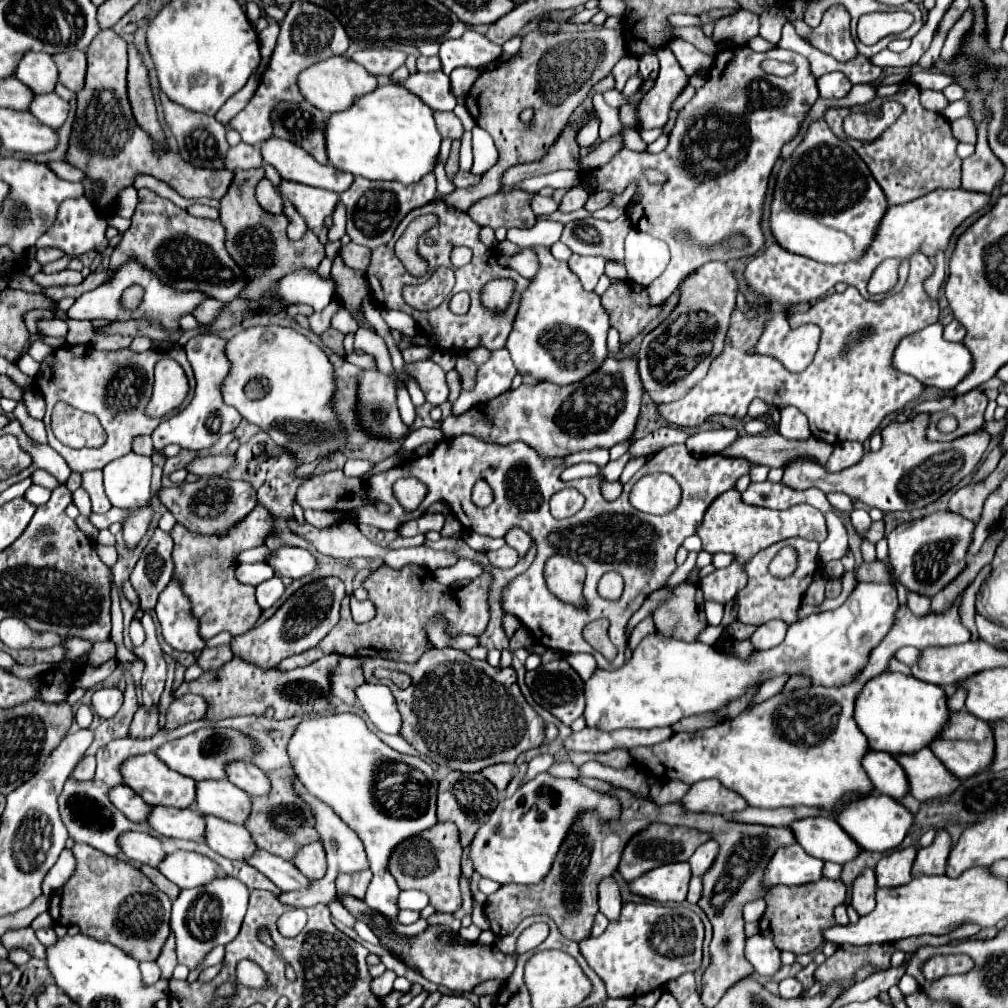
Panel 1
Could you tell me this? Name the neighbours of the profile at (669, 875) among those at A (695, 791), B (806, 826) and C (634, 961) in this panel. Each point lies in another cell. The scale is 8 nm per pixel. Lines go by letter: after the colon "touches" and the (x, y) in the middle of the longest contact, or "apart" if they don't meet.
A: apart
B: apart
C: touches (667, 903)

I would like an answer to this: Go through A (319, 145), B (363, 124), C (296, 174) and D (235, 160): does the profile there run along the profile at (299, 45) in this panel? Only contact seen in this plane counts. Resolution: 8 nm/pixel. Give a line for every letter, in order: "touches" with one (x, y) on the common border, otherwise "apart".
A: touches (274, 112)
B: apart
C: touches (265, 141)
D: touches (250, 143)

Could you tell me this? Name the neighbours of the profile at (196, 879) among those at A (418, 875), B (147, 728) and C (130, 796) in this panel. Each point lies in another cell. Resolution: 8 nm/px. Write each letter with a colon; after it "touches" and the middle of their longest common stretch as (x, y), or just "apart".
A: apart
B: apart
C: apart

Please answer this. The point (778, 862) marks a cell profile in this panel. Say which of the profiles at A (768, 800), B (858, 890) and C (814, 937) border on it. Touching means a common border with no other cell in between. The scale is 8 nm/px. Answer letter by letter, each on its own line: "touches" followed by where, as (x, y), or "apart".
A: apart
B: apart
C: touches (795, 884)

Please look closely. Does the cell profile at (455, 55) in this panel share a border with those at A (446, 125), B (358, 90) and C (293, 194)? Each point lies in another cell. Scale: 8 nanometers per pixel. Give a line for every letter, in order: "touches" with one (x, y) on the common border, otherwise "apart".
A: apart
B: apart
C: apart

